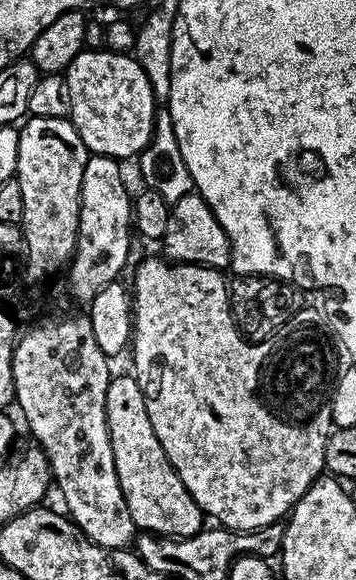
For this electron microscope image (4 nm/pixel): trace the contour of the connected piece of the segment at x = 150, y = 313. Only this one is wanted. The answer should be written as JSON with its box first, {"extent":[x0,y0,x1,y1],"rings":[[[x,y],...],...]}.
{"extent":[132,256,334,532],"rings":[[[162,256],[157,257],[144,259],[134,274],[134,286],[132,282],[132,309],[134,312],[134,333],[132,335],[134,367],[132,367],[132,373],[138,379],[140,388],[146,397],[148,420],[152,420],[152,429],[156,431],[156,440],[160,440],[160,448],[164,448],[172,468],[180,476],[184,488],[188,488],[192,500],[196,500],[196,504],[202,509],[202,513],[207,519],[215,518],[218,521],[215,523],[219,527],[235,532],[245,532],[259,530],[273,522],[282,522],[293,510],[294,505],[304,496],[304,492],[308,492],[310,485],[323,473],[326,464],[326,440],[334,426],[332,405],[327,404],[327,395],[321,393],[316,396],[313,412],[305,415],[304,420],[295,420],[293,417],[290,417],[291,419],[277,418],[262,403],[264,398],[260,393],[260,375],[268,357],[268,350],[265,350],[262,344],[255,344],[253,341],[247,340],[242,331],[238,329],[238,324],[234,321],[234,312],[230,308],[230,286],[222,279],[223,271],[213,266],[179,264]]]}

